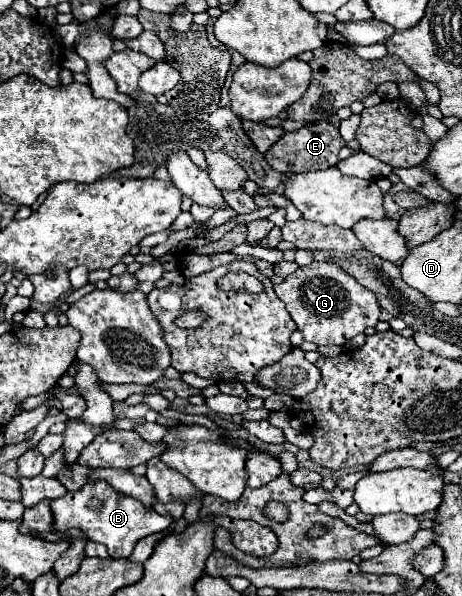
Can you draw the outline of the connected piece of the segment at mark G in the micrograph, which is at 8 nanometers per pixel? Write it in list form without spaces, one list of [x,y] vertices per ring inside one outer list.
[[[311,262],[309,266],[297,268],[283,284],[275,286],[275,292],[285,302],[303,338],[317,346],[343,346],[345,340],[379,322],[379,302],[375,294],[333,262]]]

